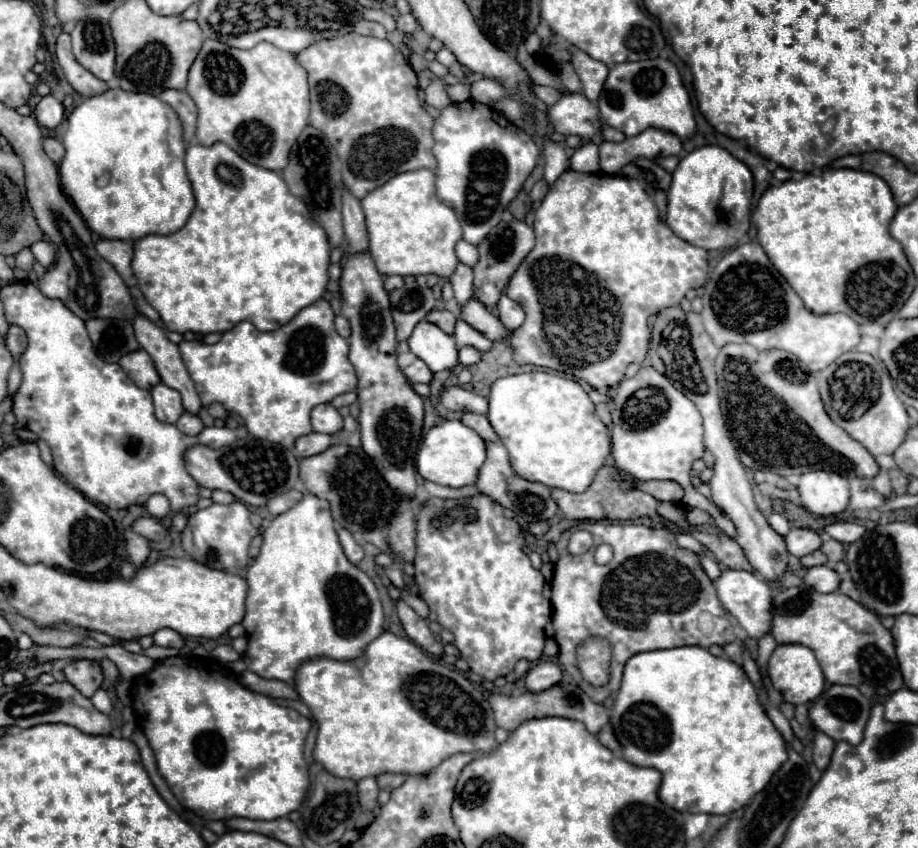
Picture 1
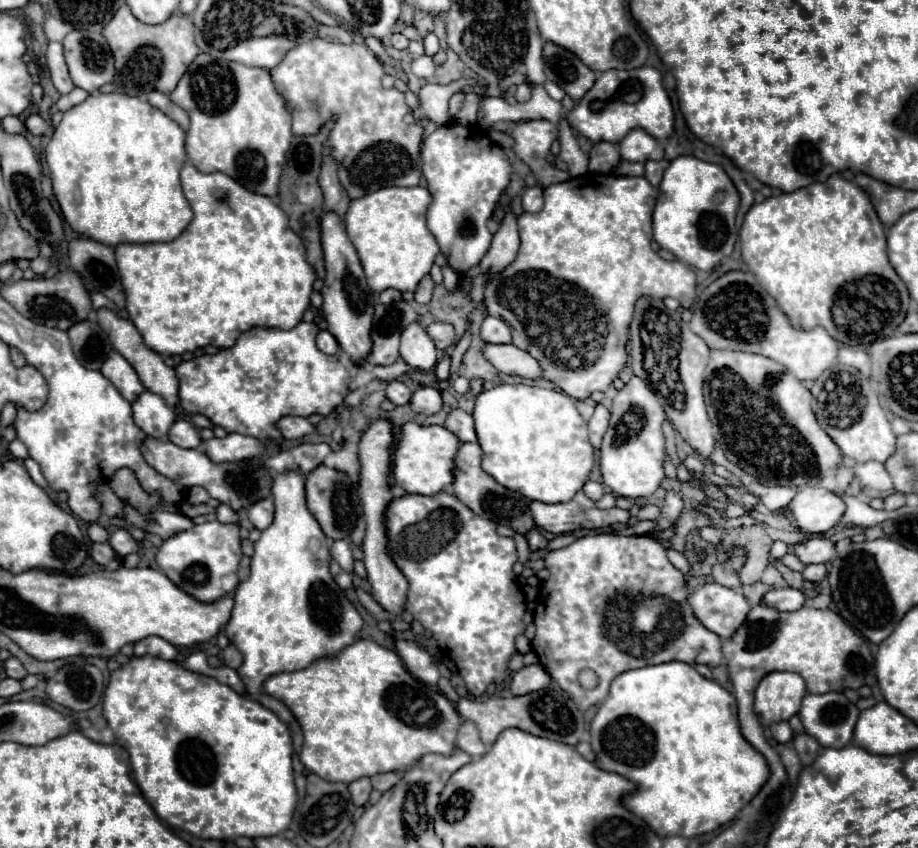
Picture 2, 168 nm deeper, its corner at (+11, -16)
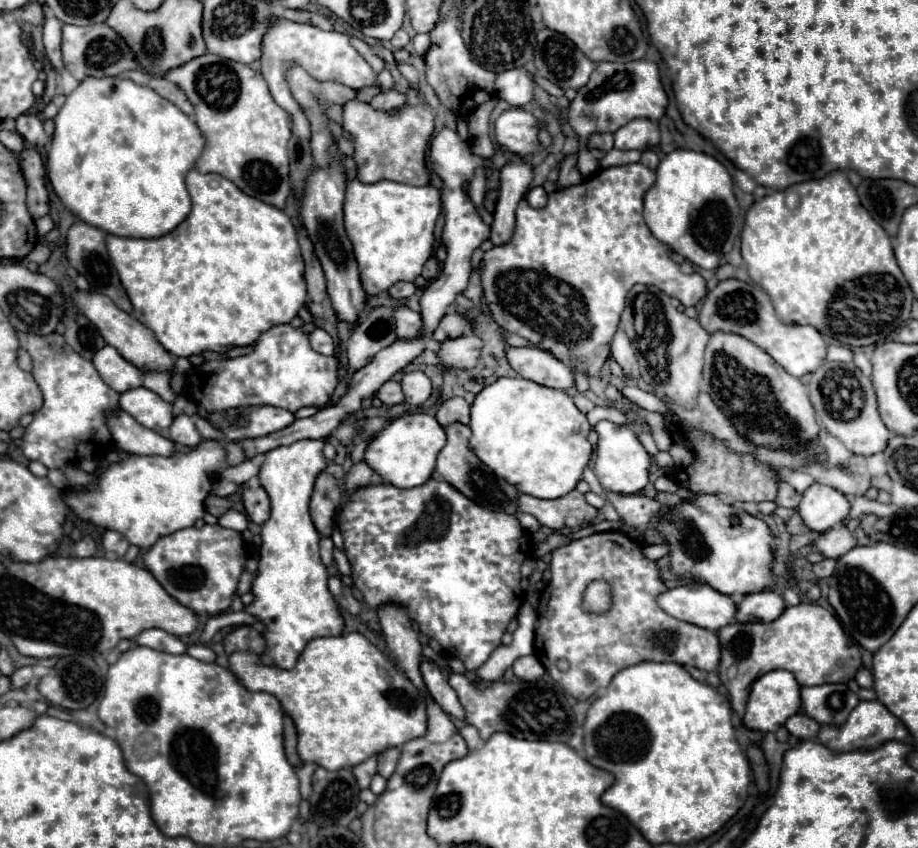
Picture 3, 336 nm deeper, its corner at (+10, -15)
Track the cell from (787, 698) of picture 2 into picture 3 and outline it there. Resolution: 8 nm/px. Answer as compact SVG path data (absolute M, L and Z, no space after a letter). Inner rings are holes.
M769 671L753 683L751 693L749 693L749 701L747 701L747 707L745 707L745 715L743 715L743 723L751 731L761 731L761 733L771 731L771 733L775 733L799 709L801 709L801 693L799 693L799 685L797 685L793 673L789 673L789 671Z

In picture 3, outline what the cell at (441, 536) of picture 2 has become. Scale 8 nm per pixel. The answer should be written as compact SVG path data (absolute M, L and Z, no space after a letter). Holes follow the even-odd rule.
M431 477L413 489L399 489L389 483L361 487L339 509L337 519L345 555L351 563L351 579L371 609L383 603L405 605L409 619L419 623L421 633L435 639L453 657L459 657L469 673L483 665L493 649L501 645L509 621L523 605L519 567L531 551L527 543L531 537L515 515L485 509L449 483Z

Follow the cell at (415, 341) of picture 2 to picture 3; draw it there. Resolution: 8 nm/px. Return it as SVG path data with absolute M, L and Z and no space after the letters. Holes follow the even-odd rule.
M399 305L393 313L395 317L395 333L397 337L409 337L409 335L417 335L417 331L421 331L421 315L411 311L405 305Z

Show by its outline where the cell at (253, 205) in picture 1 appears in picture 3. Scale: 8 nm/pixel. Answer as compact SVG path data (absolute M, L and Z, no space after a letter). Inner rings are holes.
M191 169L187 191L193 209L171 233L157 239L105 235L111 263L133 303L133 317L149 327L157 341L175 357L253 345L257 335L275 325L289 323L305 305L307 287L295 225L281 209L245 195L235 183L217 173L203 175Z

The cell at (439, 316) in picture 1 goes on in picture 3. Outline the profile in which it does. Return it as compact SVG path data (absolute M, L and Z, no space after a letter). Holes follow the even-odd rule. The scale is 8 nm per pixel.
M449 313L449 315L445 315L441 319L437 331L433 333L433 339L441 343L445 339L461 337L461 335L465 335L465 331L467 331L469 325L473 325L473 323L465 315L461 315L461 313Z

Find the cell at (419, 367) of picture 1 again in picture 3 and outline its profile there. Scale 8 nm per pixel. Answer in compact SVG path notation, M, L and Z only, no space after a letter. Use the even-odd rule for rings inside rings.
M393 379L385 381L379 391L377 391L377 397L385 403L385 405L397 405L397 403L403 403L403 391L401 391L401 385Z

